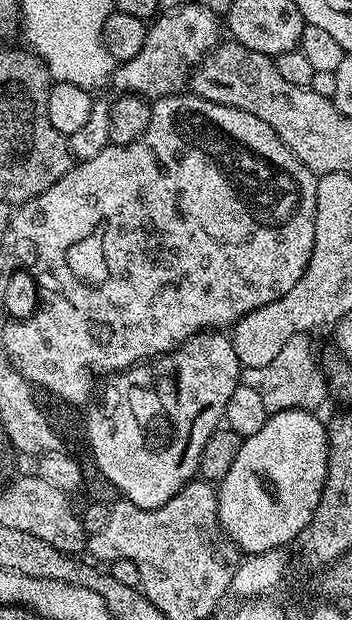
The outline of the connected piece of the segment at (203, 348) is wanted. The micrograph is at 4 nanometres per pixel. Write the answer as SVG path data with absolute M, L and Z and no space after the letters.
M204 332L194 334L188 342L172 350L170 354L164 354L154 360L144 361L142 364L136 364L129 370L118 371L110 375L104 382L107 383L103 387L101 387L102 385L98 387L97 393L90 403L90 406L92 405L91 411L87 414L87 442L91 445L91 454L95 457L95 462L99 465L100 472L123 493L120 495L126 501L137 504L146 510L152 510L168 502L182 486L187 485L188 482L192 481L198 475L201 448L205 448L205 440L209 440L212 432L220 429L221 423L224 421L224 414L226 412L226 405L229 404L229 398L241 383L241 367L237 360L237 352L233 348L230 337L226 333Z

